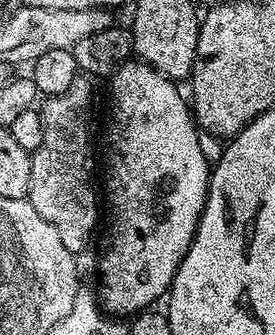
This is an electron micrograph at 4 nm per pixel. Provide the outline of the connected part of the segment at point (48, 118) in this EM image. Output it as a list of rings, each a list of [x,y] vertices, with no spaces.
[[[77,77],[62,93],[49,95],[43,100],[44,107],[39,108],[44,133],[42,145],[31,152],[32,172],[27,198],[36,212],[41,215],[62,237],[62,245],[73,253],[84,251],[92,234],[96,231],[96,222],[100,219],[100,207],[96,204],[96,187],[92,184],[92,87],[89,80]]]

